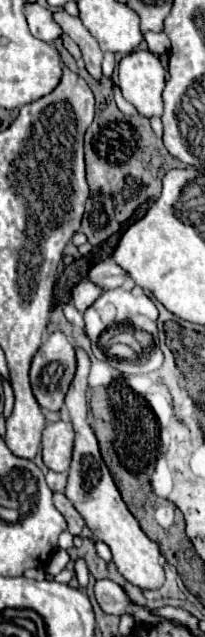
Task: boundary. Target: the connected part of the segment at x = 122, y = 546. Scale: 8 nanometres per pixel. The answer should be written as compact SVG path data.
M76 347L78 357L78 369L74 375L74 381L70 383L70 389L66 393L66 407L70 413L70 419L74 423L76 439L74 439L74 455L72 465L68 471L68 483L64 489L64 495L72 501L72 505L78 509L78 513L84 517L86 525L90 527L92 535L100 541L104 541L112 551L112 561L120 575L140 589L160 589L164 585L164 569L160 565L160 551L158 545L146 537L146 533L140 529L134 515L124 505L112 475L108 475L108 467L100 457L96 437L88 425L88 403L86 403L86 379L90 369L90 357L84 349Z

